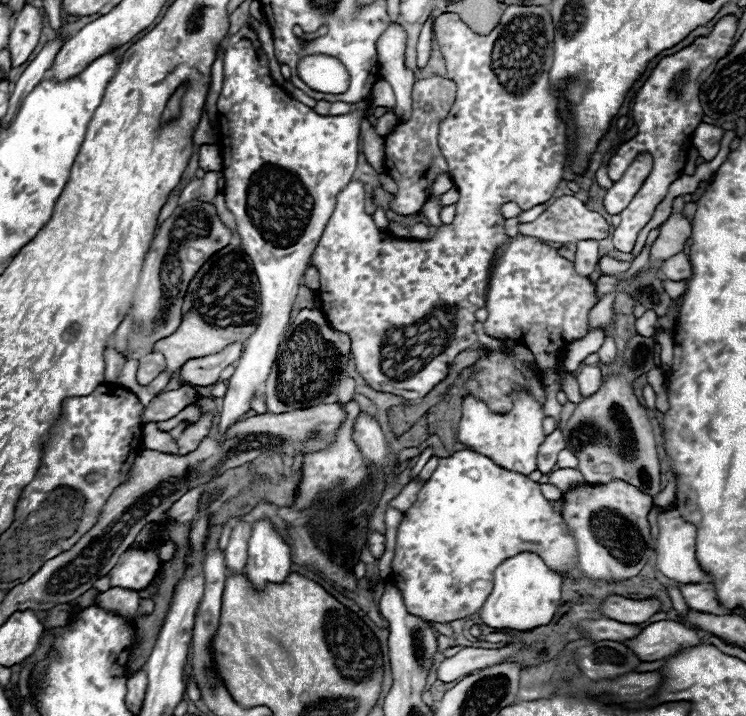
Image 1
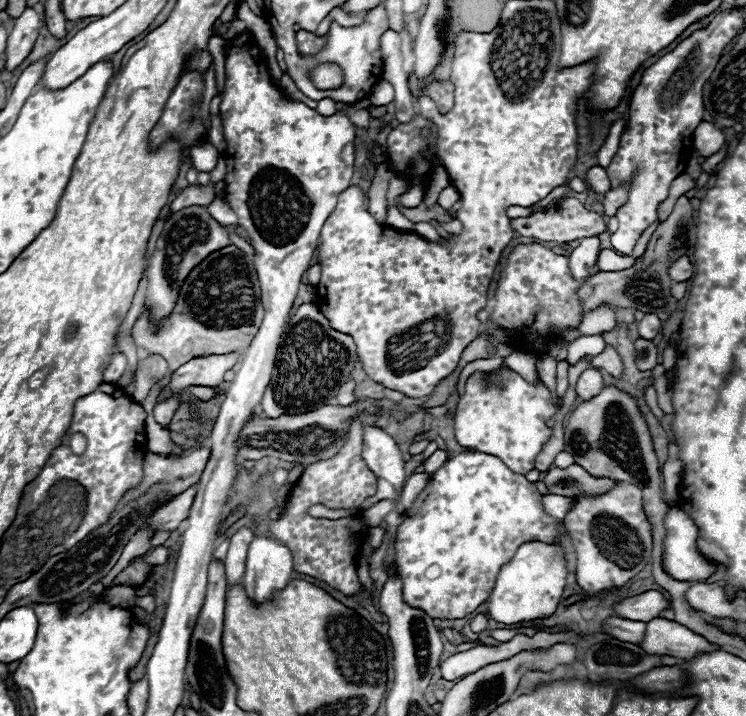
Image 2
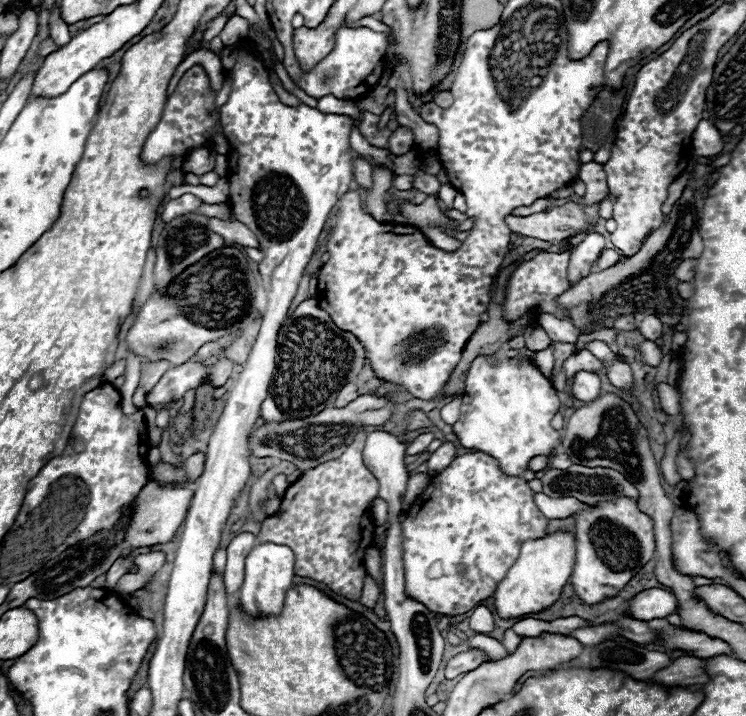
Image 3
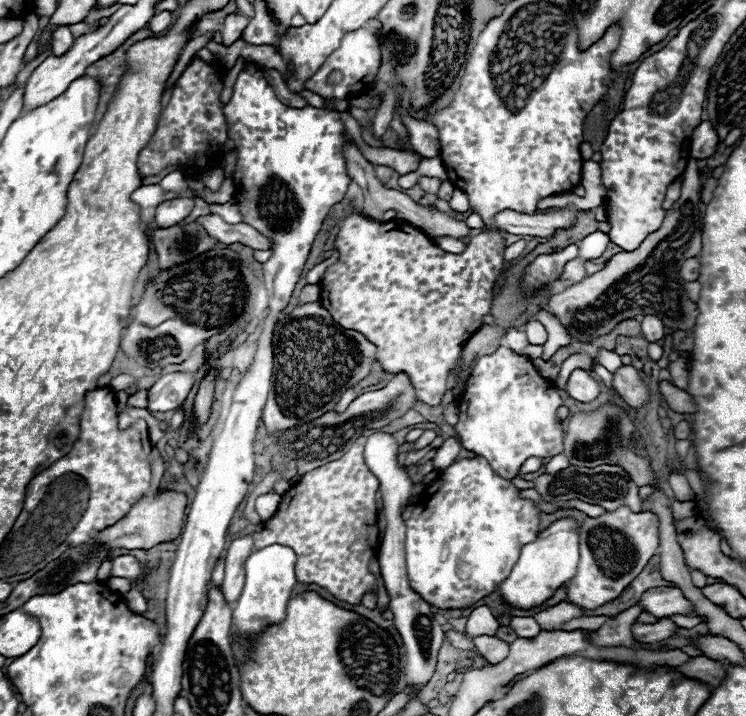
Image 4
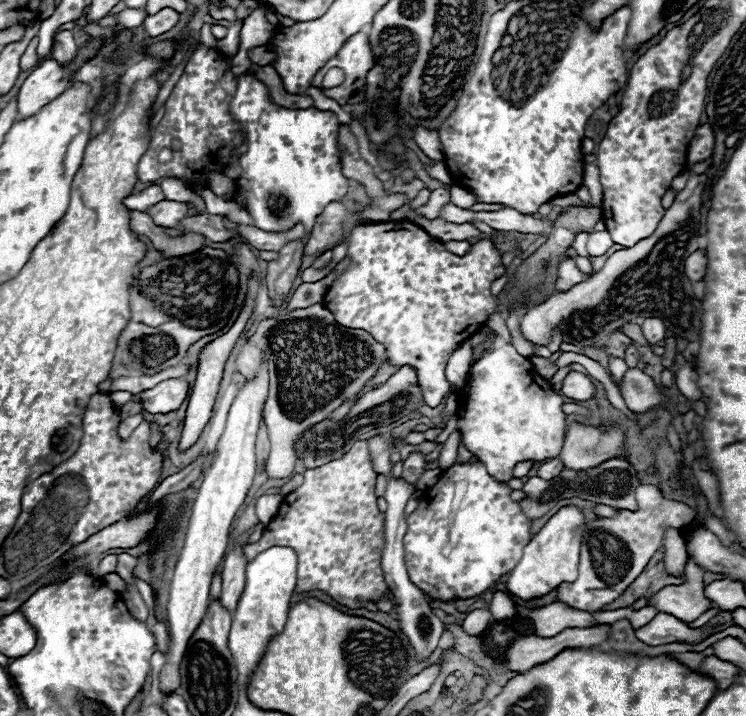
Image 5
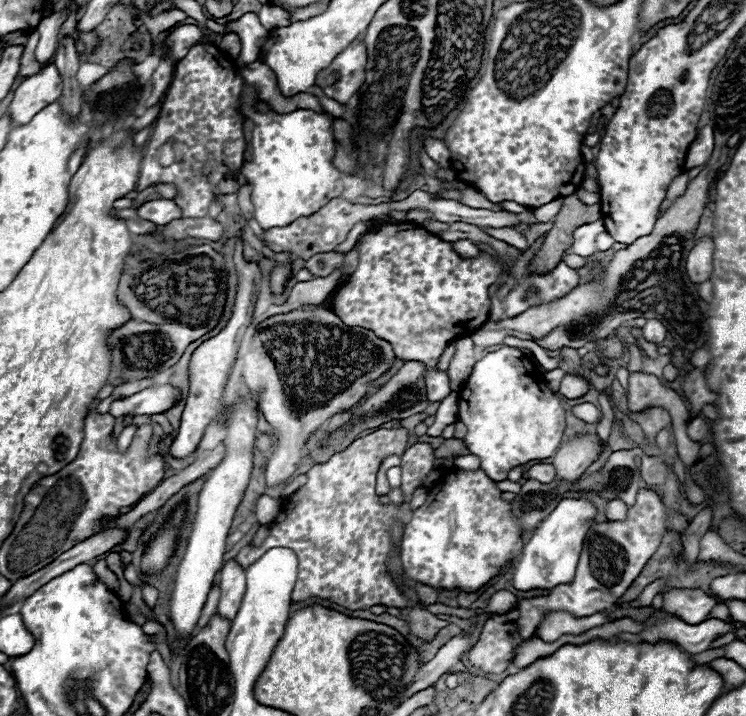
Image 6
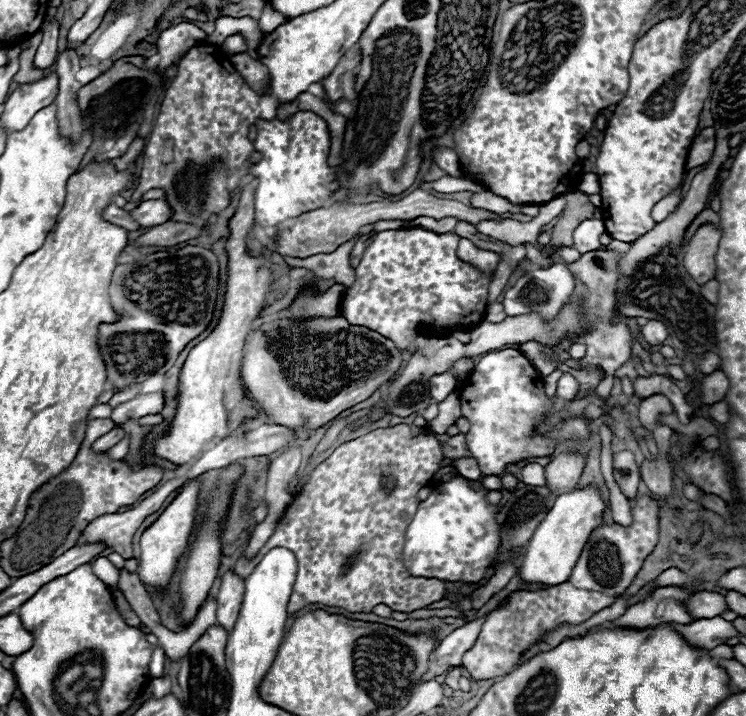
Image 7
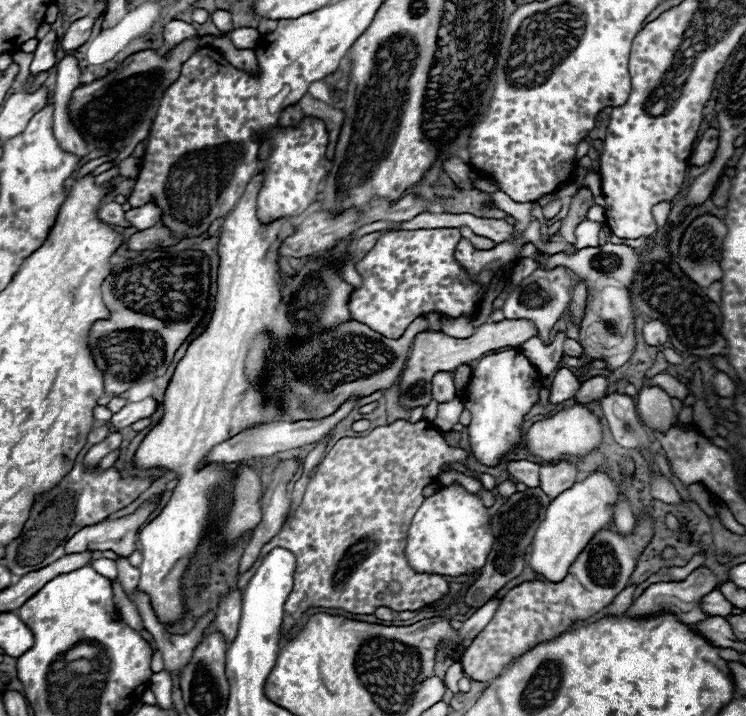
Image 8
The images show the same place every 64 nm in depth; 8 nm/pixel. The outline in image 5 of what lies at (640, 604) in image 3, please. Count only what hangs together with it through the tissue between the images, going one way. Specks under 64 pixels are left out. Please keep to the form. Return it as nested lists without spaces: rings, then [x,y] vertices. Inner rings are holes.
[[[690,558],[686,564],[686,576],[688,582],[680,586],[664,586],[656,594],[648,598],[650,606],[656,608],[656,612],[672,614],[680,620],[692,622],[700,614],[708,610],[708,604],[712,604],[704,596],[704,570],[698,568]]]

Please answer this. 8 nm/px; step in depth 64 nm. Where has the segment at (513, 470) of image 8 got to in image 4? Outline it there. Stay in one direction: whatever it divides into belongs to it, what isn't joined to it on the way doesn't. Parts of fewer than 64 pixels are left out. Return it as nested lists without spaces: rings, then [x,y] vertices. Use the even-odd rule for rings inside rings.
[[[556,454],[556,456],[552,456],[552,458],[544,464],[544,472],[546,472],[546,474],[556,474],[556,472],[568,468],[568,466],[570,466],[568,458],[566,458],[564,454]]]

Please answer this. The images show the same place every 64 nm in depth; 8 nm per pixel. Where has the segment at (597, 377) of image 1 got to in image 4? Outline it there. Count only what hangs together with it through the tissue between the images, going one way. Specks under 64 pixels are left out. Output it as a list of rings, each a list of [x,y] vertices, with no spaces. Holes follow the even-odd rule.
[[[574,370],[570,374],[570,380],[566,384],[566,392],[578,400],[578,402],[590,402],[594,398],[598,398],[600,394],[600,384],[596,378],[590,376],[590,372],[586,370]]]

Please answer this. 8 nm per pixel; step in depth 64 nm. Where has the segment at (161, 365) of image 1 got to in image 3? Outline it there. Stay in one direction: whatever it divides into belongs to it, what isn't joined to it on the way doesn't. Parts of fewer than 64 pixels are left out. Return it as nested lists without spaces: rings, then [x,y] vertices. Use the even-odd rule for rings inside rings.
[[[156,360],[156,362],[148,362],[142,368],[142,376],[140,376],[140,384],[134,392],[134,404],[138,408],[146,406],[146,396],[148,392],[154,388],[154,384],[164,376],[164,372],[170,368],[170,364],[166,360]]]

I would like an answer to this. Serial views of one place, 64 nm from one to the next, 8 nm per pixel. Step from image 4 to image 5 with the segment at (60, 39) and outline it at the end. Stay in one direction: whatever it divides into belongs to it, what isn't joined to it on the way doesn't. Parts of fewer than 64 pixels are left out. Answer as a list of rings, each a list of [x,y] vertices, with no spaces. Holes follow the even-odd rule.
[[[62,30],[54,36],[54,46],[52,46],[50,56],[54,60],[60,60],[60,64],[68,64],[68,60],[72,60],[72,56],[76,56],[76,42],[74,42],[70,30]]]

